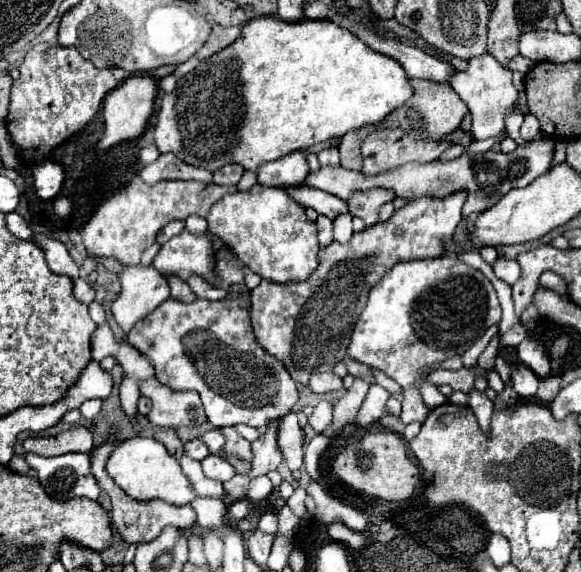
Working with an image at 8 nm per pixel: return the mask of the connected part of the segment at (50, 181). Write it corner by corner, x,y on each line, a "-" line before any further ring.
45,160
37,166
33,166
33,178
35,178
35,190
37,196
41,200
53,200
61,186
63,186
63,178
65,178
65,168
59,162
51,162

